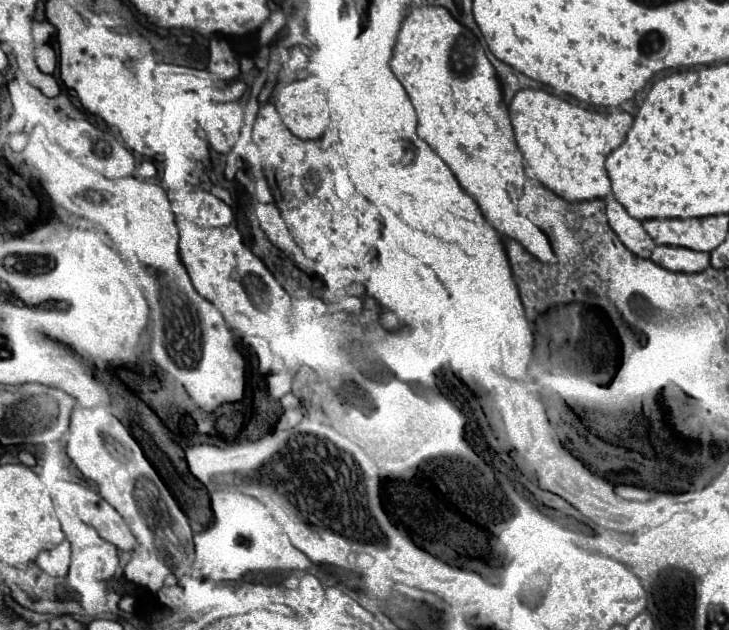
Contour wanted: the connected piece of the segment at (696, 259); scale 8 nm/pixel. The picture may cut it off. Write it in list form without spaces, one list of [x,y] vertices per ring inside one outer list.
[[[657,246],[651,260],[671,272],[703,272],[709,266],[709,254],[679,246]]]

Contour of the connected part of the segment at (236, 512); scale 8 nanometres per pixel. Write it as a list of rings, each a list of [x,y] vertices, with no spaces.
[[[213,492],[211,508],[215,520],[207,530],[195,534],[195,562],[193,566],[215,582],[239,580],[247,572],[263,570],[307,570],[311,560],[299,552],[283,532],[283,528],[273,520],[265,506],[241,492]]]

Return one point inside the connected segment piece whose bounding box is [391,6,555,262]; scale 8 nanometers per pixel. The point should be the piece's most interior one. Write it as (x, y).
(454, 88)

